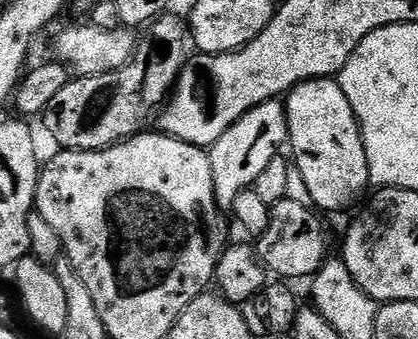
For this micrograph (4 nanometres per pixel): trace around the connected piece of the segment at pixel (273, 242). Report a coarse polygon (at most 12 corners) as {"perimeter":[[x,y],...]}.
{"perimeter":[[284,199],[256,240],[267,273],[313,277],[328,259],[314,208]]}

